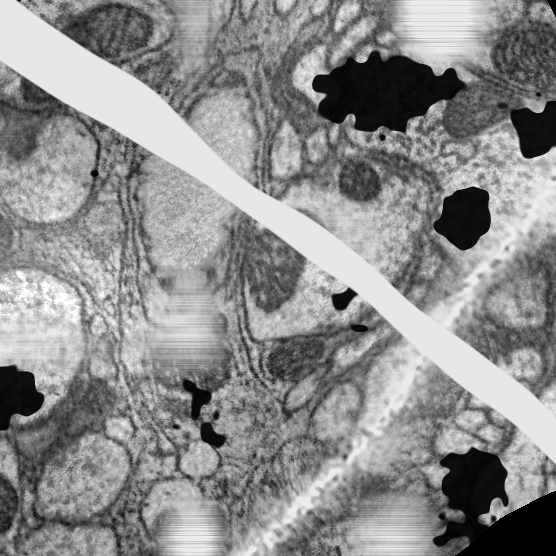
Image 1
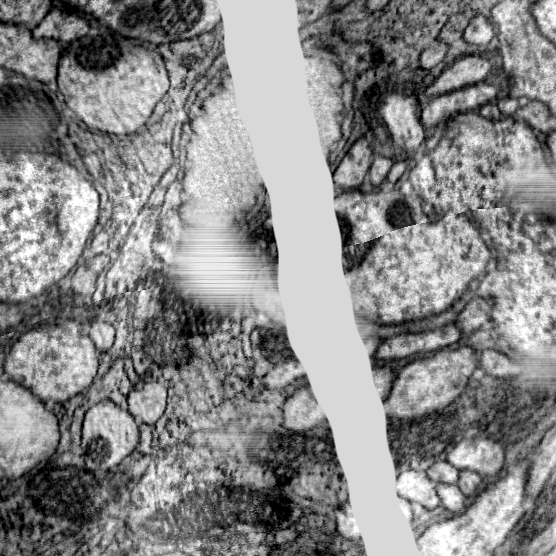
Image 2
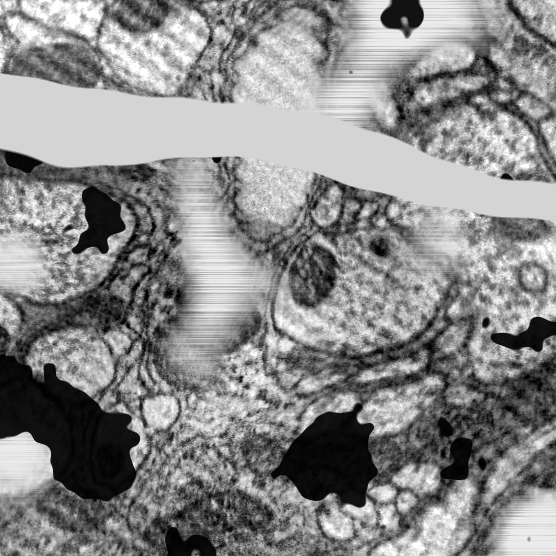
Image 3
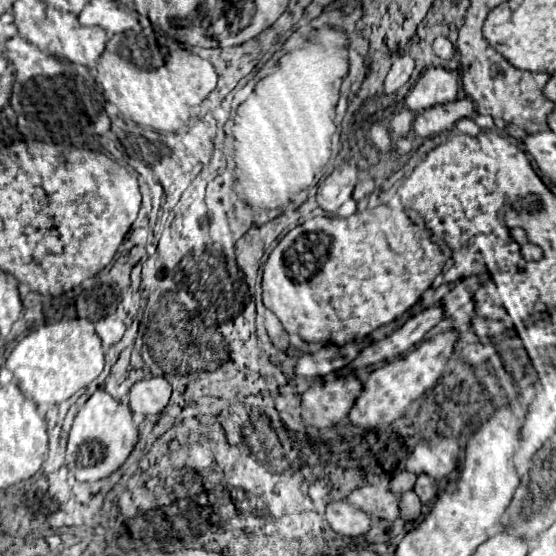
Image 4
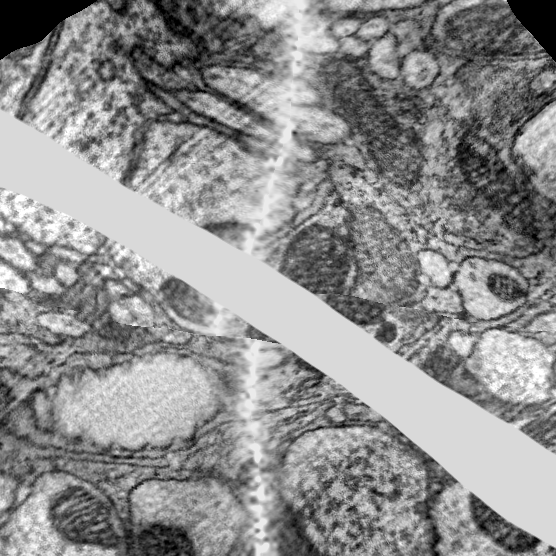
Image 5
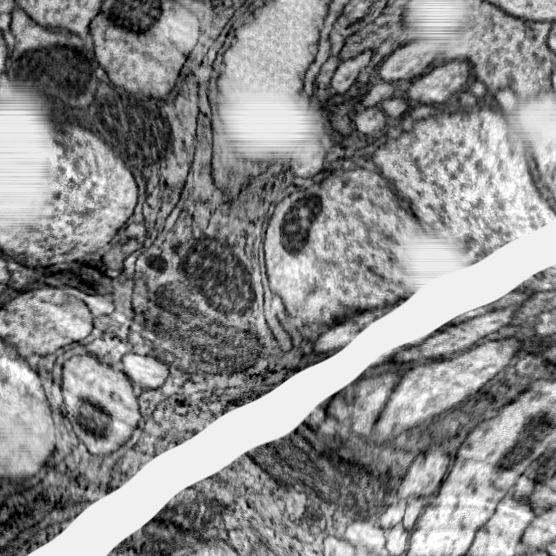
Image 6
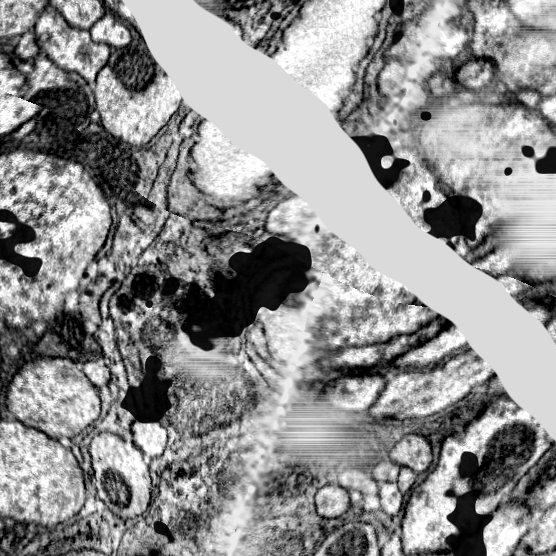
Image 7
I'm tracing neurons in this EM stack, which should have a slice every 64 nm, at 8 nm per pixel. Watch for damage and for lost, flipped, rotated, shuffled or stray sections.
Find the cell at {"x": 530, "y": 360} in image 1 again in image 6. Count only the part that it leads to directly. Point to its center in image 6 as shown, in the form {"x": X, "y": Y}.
{"x": 426, "y": 472}

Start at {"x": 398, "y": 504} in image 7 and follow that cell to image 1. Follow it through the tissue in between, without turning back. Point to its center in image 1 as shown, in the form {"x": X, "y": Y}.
{"x": 489, "y": 433}

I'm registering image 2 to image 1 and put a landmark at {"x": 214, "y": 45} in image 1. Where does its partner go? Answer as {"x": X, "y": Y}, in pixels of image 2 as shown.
{"x": 316, "y": 30}

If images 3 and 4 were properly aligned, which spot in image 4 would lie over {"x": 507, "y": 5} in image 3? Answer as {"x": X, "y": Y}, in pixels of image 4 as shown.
{"x": 486, "y": 29}

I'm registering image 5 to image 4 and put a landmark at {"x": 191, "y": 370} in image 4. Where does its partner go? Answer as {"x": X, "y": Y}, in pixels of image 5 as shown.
{"x": 396, "y": 242}

